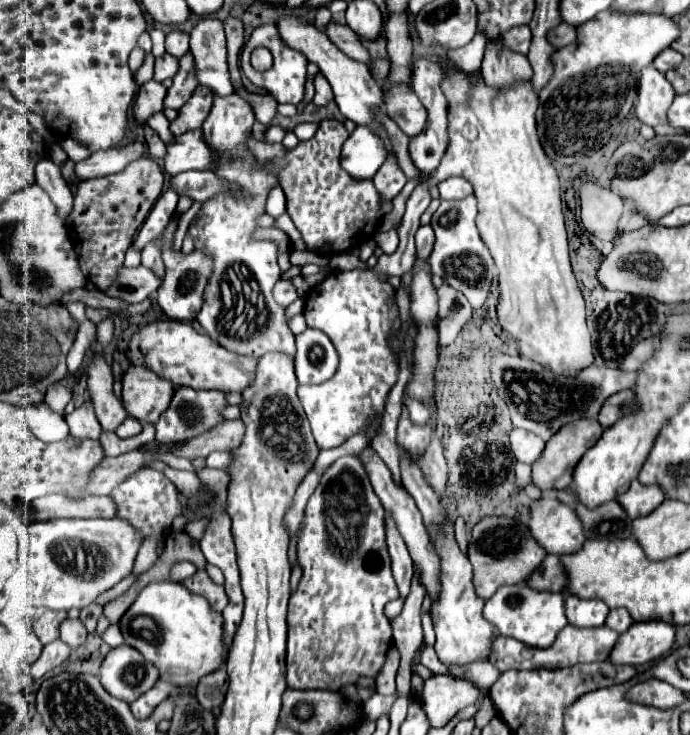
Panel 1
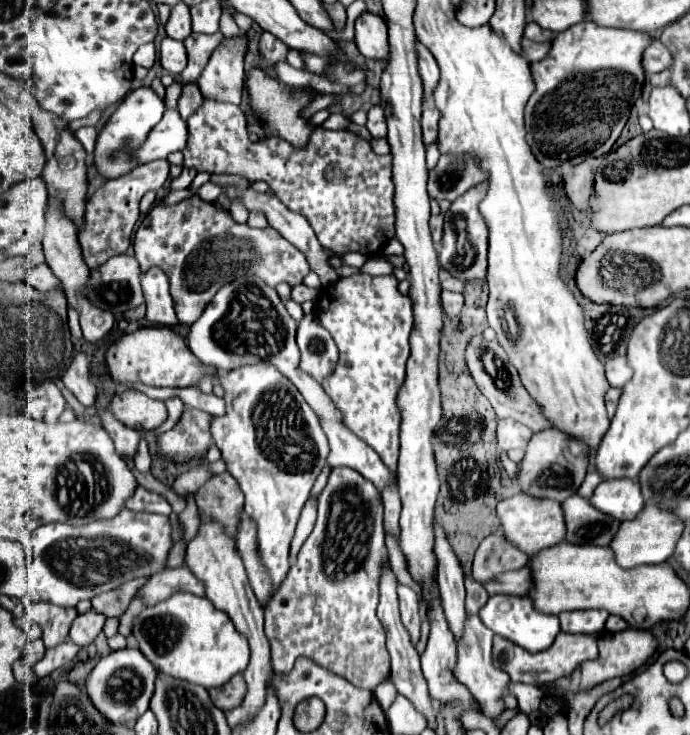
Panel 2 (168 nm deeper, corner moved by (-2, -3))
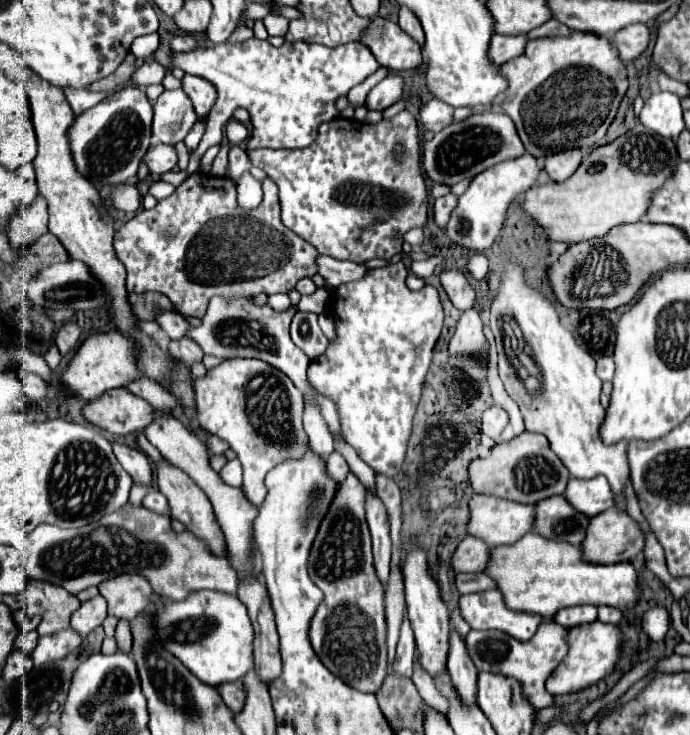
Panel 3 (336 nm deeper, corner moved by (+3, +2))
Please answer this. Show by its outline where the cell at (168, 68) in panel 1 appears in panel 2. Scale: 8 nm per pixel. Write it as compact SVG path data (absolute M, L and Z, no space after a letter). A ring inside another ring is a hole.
M165 38L161 42L161 50L159 50L159 62L161 66L171 72L171 74L181 74L187 66L187 52L185 46L177 40Z

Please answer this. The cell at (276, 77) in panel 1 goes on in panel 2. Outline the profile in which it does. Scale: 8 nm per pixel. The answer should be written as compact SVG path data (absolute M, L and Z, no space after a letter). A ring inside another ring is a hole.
M263 32L261 38L259 38L259 52L267 62L267 68L275 68L277 62L285 62L287 60L289 48L281 40L271 36L269 32Z

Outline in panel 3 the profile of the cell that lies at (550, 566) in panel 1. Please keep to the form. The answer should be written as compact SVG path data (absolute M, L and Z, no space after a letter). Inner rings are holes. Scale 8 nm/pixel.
M458 573L454 583L456 583L456 589L460 595L496 589L496 583L486 573Z

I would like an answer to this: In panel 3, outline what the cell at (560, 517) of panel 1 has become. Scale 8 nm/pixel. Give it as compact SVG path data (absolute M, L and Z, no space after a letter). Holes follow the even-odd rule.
M472 495L470 501L470 521L468 521L468 535L482 539L484 543L496 547L496 545L512 545L516 543L524 533L532 531L534 525L534 507L500 499L500 497L490 497L490 495Z

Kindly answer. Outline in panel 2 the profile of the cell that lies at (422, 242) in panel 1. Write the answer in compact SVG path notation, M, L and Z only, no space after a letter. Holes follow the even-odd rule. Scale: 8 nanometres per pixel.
M439 214L439 216L431 216L429 228L431 228L431 236L433 236L435 246L439 248L439 244L441 244L441 234L443 234L443 214Z

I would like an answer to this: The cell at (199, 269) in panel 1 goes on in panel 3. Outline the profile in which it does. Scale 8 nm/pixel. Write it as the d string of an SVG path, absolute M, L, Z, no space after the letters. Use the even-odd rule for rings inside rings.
M196 171L170 197L158 201L154 209L136 213L114 235L114 251L126 267L128 293L158 291L166 295L182 315L202 317L212 297L256 297L260 293L288 293L300 277L316 275L316 247L288 231L280 221L278 187L272 179L262 181L264 199L256 209L242 209L236 201L236 183L230 177L214 177Z

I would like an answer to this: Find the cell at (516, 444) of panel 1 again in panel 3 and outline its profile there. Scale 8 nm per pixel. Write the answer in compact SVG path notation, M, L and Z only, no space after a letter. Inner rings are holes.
M492 405L490 409L484 411L484 415L482 415L482 427L480 429L484 429L484 433L488 437L498 439L506 425L508 425L508 413L502 407Z

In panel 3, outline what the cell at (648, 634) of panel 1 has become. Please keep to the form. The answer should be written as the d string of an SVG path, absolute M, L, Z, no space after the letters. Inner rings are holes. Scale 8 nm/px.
M586 623L580 627L568 629L568 655L564 657L562 665L552 671L552 675L546 681L546 691L550 695L564 695L564 693L574 693L580 691L598 679L606 677L612 673L618 653L620 653L620 643L622 643L622 633L616 625L610 623Z

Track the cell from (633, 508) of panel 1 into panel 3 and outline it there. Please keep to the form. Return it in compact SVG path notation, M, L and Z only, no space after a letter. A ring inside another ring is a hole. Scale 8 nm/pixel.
M594 477L594 479L570 479L568 487L564 491L564 499L576 507L582 515L586 513L588 517L594 517L614 505L614 493L604 477Z

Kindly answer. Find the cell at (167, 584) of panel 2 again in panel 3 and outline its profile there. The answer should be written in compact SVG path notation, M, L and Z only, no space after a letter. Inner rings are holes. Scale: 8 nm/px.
M136 573L116 575L114 579L100 583L98 591L108 601L108 615L126 621L132 621L148 605L152 595L148 581Z

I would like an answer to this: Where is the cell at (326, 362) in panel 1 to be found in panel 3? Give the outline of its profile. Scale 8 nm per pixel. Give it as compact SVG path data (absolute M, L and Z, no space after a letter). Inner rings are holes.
M298 311L292 319L290 325L290 335L292 341L310 357L316 359L324 355L328 347L328 339L324 337L320 325L318 325L318 315L316 313L302 313Z

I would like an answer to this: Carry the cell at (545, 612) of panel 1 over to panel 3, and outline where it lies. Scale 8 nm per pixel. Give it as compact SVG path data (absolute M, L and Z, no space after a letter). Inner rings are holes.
M482 591L472 595L462 595L458 601L462 619L472 629L498 629L512 635L518 641L528 641L542 623L540 615L520 613L504 607L502 595L498 591Z

